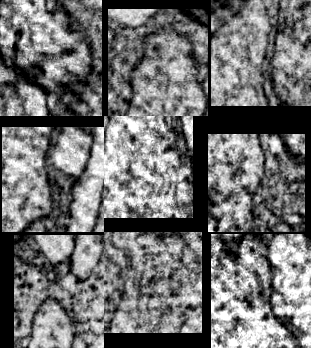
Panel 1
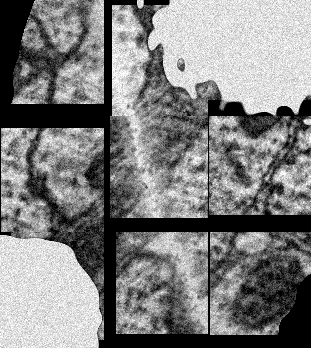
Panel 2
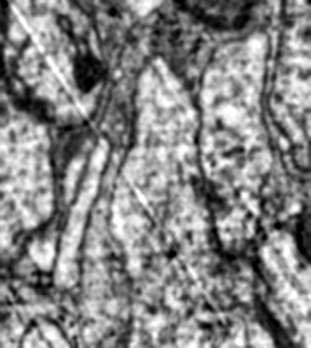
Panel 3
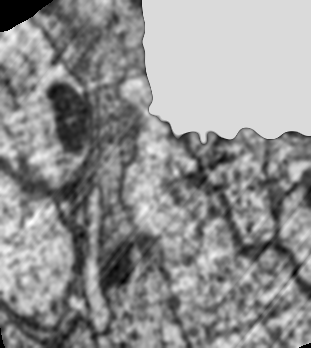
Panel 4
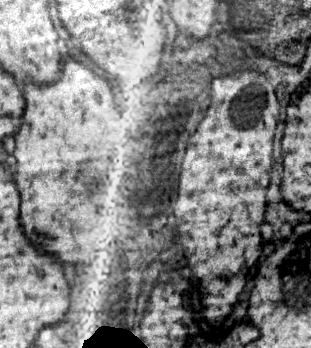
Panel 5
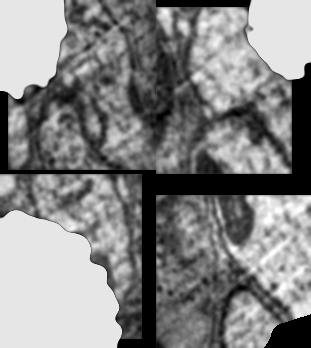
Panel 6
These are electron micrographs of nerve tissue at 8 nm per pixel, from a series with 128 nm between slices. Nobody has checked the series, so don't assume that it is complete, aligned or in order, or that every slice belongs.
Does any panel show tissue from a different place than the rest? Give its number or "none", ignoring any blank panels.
none

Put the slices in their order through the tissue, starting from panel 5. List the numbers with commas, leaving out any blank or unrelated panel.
5, 2, 6, 4, 3, 1

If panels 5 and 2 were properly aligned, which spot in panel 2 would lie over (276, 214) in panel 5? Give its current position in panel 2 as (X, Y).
(249, 237)

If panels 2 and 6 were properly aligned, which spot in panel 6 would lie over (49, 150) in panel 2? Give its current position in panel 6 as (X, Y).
(247, 134)

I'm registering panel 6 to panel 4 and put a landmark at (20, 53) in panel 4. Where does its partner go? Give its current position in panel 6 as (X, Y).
(307, 294)

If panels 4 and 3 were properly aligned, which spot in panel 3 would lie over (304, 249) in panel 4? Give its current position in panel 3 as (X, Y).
(275, 290)

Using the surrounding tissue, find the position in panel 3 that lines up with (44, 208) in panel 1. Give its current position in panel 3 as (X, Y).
(43, 198)

